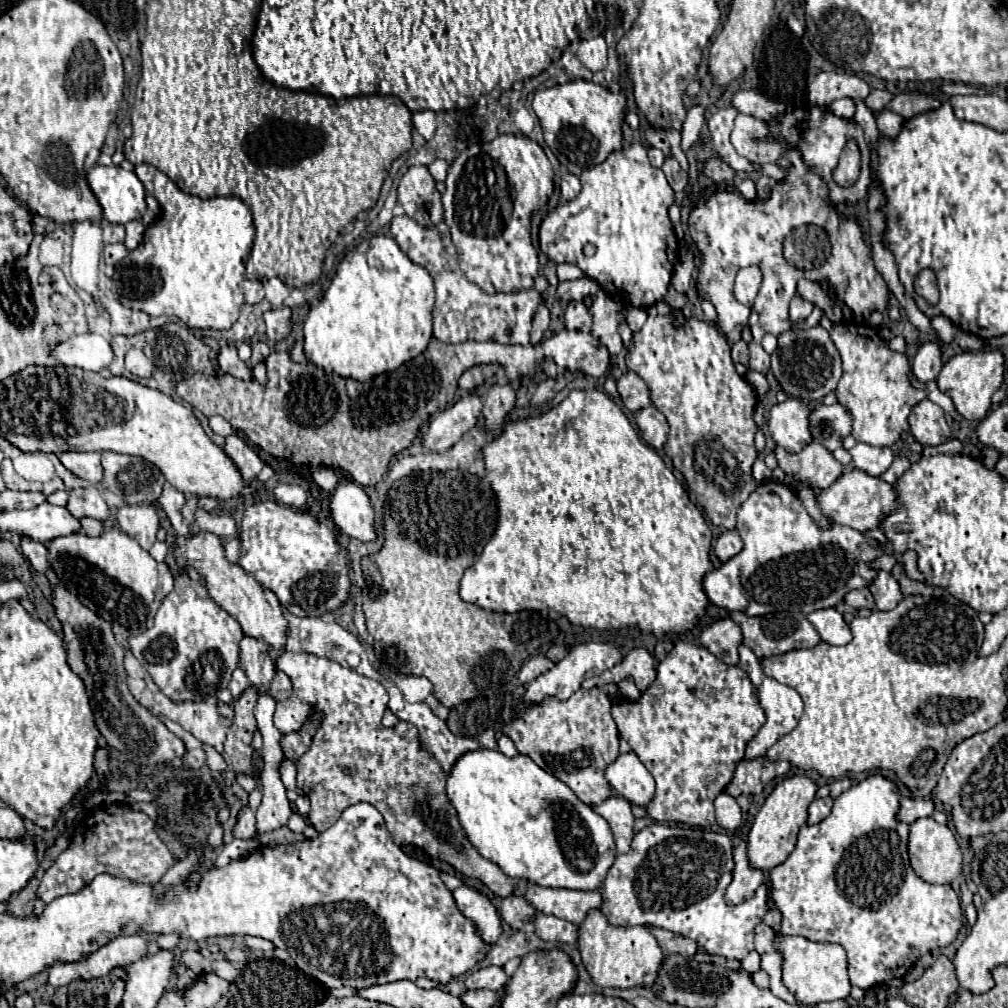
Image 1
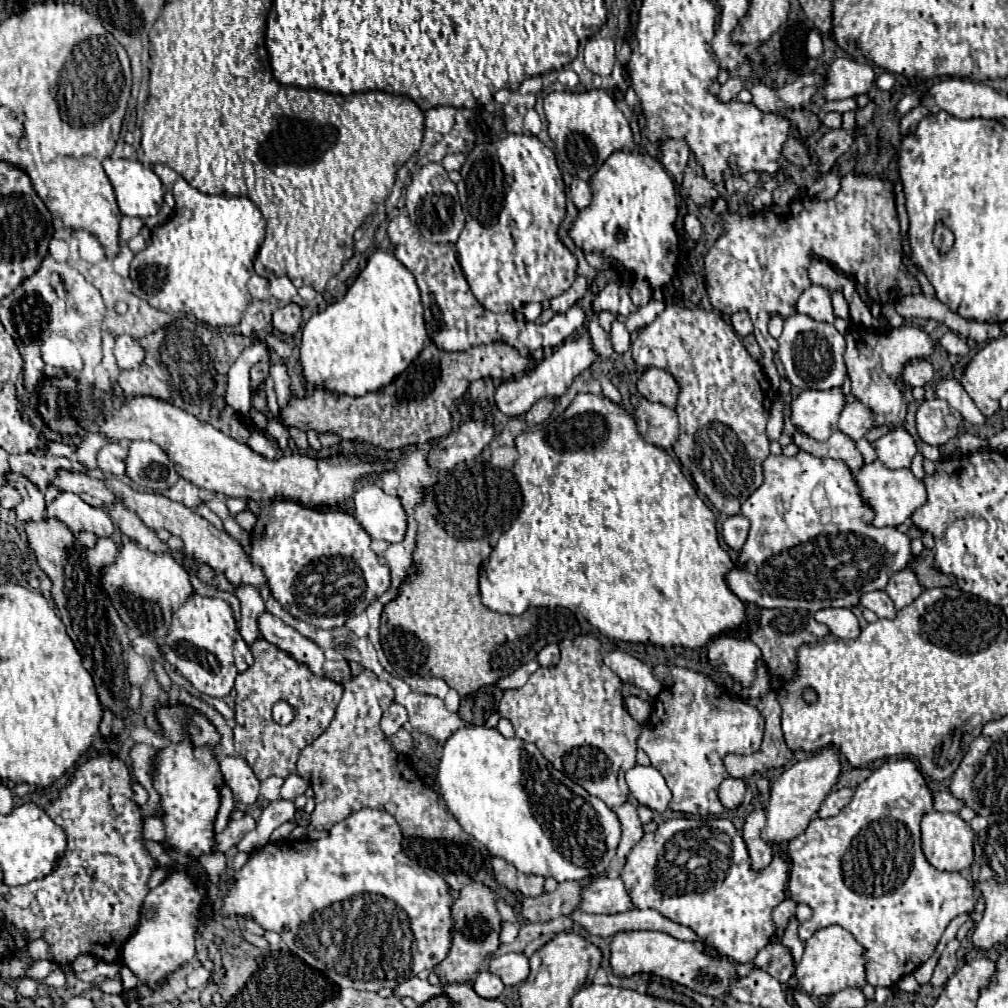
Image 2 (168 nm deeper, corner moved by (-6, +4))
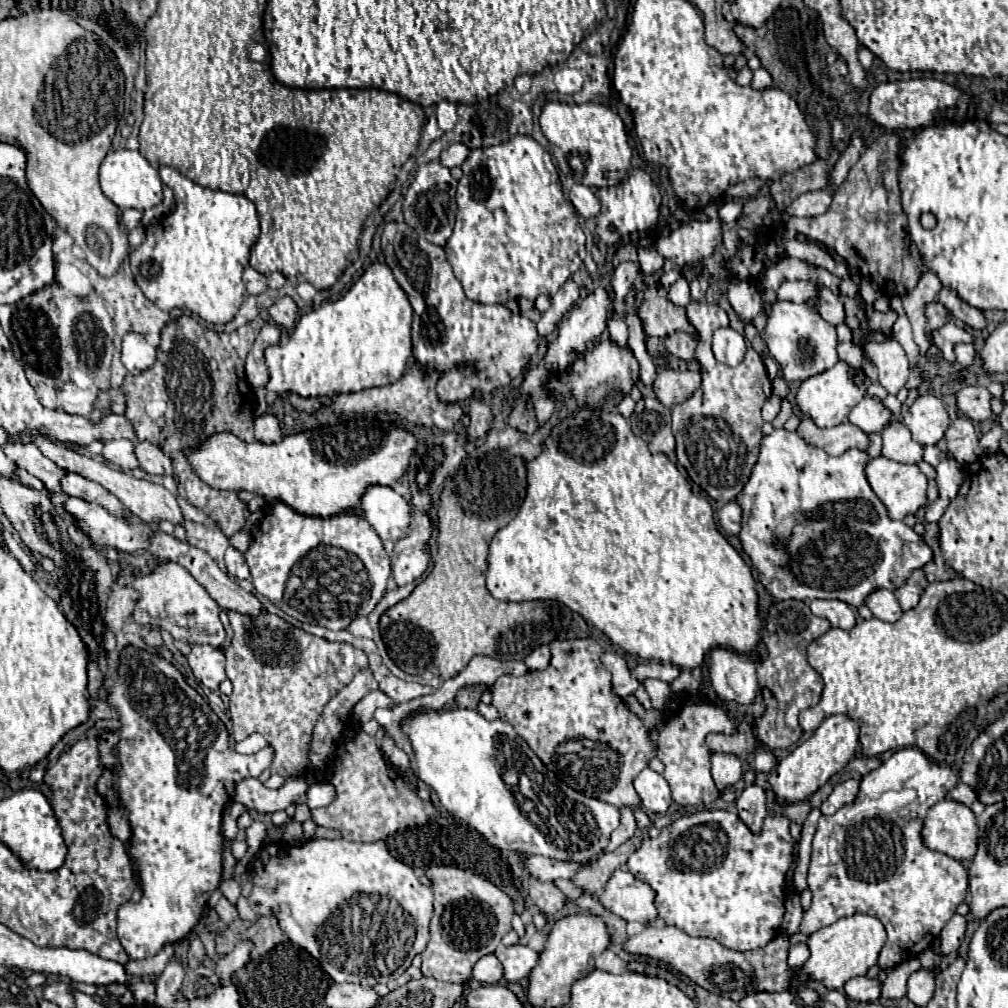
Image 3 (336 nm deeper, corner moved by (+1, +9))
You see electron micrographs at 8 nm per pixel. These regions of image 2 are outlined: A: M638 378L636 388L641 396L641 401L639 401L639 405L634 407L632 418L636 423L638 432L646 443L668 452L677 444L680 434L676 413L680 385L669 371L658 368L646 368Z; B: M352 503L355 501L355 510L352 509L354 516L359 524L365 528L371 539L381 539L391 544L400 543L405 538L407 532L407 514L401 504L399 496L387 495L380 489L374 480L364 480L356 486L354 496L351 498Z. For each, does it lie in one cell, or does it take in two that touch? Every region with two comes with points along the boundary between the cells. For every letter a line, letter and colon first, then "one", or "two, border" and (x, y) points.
A: two, border (641, 397), (660, 402), (675, 410)
B: one

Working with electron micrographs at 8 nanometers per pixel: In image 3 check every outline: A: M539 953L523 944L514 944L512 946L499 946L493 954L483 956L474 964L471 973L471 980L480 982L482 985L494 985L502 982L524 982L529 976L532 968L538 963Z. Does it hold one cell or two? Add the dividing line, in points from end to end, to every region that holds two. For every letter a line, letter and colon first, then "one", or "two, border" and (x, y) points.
A: two, border (495, 953), (494, 955), (501, 965), (504, 981)

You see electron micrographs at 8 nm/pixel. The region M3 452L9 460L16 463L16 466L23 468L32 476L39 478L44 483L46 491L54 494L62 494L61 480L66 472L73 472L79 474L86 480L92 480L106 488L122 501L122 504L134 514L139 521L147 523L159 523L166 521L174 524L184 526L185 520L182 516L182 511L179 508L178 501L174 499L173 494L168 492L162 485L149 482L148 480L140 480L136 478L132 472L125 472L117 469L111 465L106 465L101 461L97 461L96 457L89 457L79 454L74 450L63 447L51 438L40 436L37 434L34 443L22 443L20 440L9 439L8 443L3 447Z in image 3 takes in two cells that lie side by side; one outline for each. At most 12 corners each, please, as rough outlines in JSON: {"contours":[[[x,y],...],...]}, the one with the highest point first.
{"contours":[[[37,434],[34,445],[64,471],[119,498],[139,521],[185,525],[164,486],[140,480]],[[9,439],[3,452],[39,478],[46,491],[62,494],[66,471],[34,443]]]}

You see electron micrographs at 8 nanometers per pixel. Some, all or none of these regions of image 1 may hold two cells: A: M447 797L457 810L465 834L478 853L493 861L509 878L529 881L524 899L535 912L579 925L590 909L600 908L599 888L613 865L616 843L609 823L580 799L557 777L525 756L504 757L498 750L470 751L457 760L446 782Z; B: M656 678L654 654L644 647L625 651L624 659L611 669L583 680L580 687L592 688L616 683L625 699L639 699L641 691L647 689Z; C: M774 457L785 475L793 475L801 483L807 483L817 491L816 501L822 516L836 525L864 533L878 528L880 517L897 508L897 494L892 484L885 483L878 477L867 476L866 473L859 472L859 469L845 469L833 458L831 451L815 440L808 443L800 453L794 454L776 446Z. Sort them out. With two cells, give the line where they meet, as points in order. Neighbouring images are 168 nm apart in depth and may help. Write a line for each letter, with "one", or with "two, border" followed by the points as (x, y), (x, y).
A: two, border (530, 884), (534, 883), (545, 887), (571, 888), (575, 890), (598, 889)
B: two, border (616, 683), (628, 675), (633, 679), (634, 684), (640, 691)
C: two, border (845, 469), (828, 486), (817, 491)

